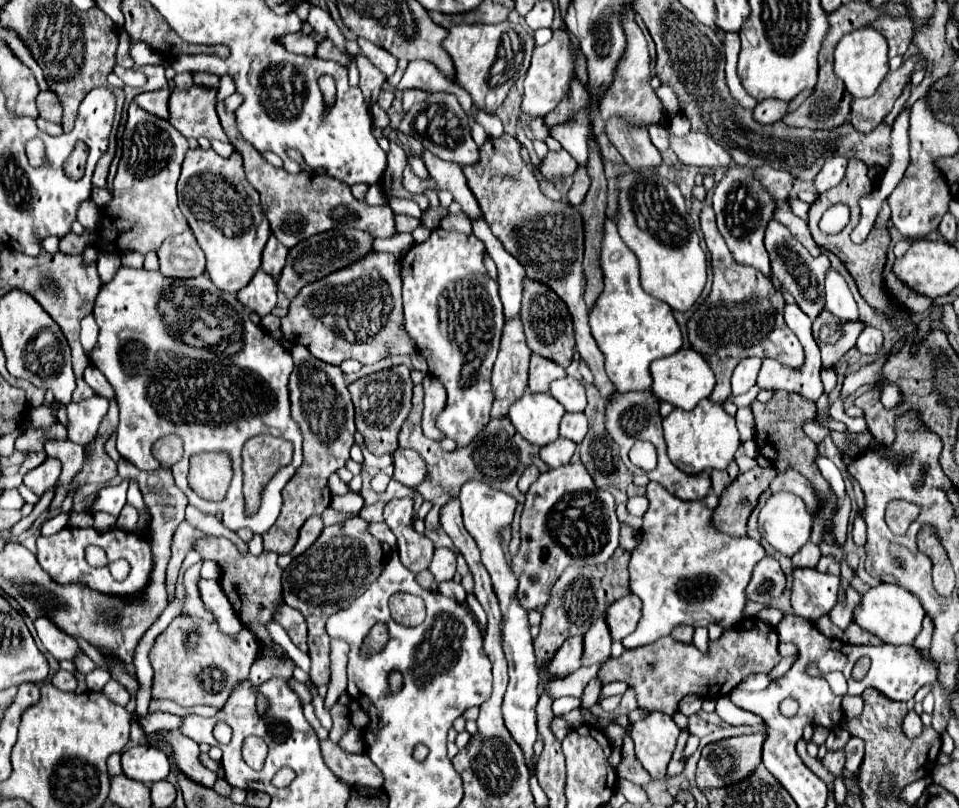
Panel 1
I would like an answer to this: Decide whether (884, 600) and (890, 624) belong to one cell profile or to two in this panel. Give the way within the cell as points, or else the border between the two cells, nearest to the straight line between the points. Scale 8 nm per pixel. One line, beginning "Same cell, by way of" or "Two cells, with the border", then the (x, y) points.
Same cell, by way of (889, 612)

